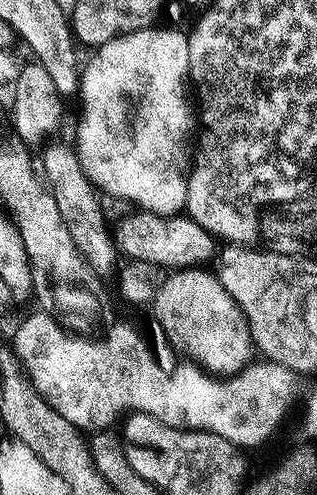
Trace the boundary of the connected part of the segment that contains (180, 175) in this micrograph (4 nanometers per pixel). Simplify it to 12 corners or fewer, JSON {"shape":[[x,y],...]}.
{"shape":[[187,32],[119,34],[80,71],[103,196],[186,206]]}

